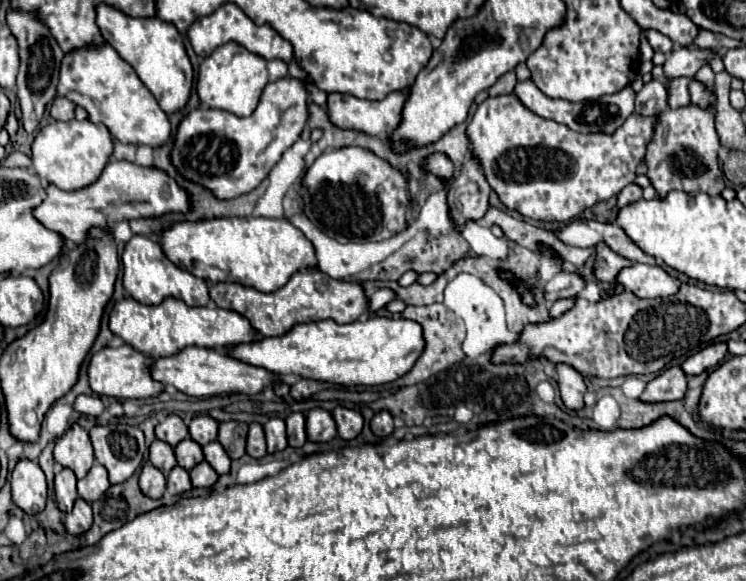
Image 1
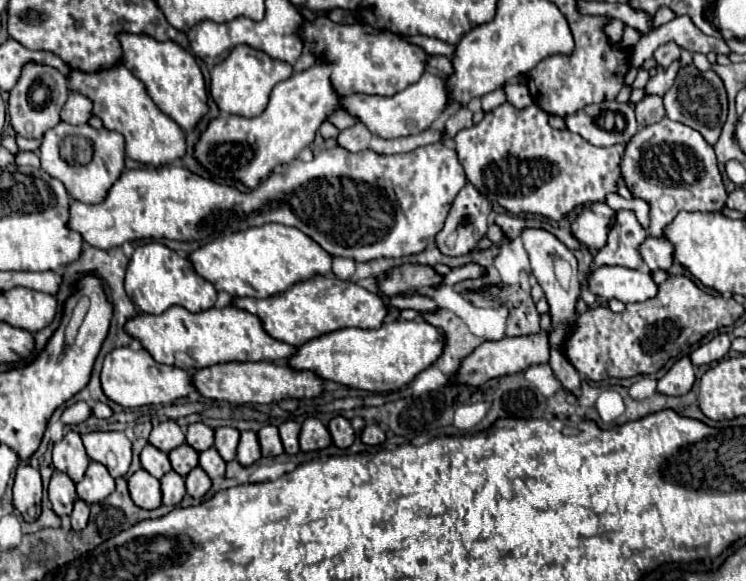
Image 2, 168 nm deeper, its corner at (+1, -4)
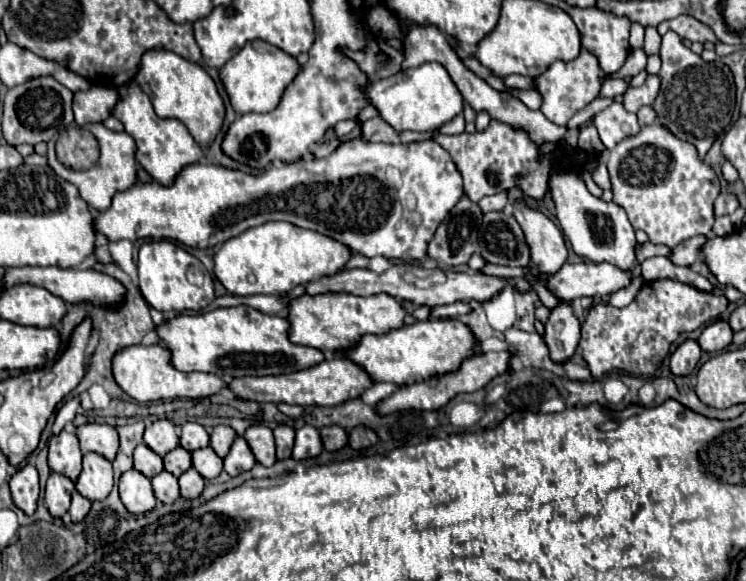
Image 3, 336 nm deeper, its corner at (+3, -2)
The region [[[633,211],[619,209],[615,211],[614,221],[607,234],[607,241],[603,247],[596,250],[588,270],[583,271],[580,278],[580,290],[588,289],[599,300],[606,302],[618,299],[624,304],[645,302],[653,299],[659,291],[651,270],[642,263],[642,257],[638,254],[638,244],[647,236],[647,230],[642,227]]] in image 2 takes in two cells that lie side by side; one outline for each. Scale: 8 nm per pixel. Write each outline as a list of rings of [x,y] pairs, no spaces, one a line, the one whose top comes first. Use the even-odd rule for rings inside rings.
[[[619,209],[615,211],[614,221],[607,234],[603,247],[596,250],[588,270],[583,271],[580,278],[580,290],[588,289],[591,275],[604,266],[620,266],[629,269],[644,268],[642,257],[638,254],[638,244],[647,236],[633,211]]]
[[[604,266],[589,278],[588,291],[606,302],[618,299],[624,304],[645,302],[659,291],[651,270],[629,269],[620,266]]]

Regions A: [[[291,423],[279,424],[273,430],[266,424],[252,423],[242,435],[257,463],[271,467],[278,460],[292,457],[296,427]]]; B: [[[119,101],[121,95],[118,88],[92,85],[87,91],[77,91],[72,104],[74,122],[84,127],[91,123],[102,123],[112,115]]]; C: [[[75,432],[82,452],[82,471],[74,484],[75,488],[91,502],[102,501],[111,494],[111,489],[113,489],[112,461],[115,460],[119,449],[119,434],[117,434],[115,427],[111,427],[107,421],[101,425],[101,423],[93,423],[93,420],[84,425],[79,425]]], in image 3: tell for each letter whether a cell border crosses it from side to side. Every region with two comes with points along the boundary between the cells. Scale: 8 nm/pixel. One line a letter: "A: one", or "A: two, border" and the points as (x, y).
A: two, border (272, 430), (275, 456), (278, 459)
B: one
C: two, border (82, 454), (89, 451), (98, 452), (111, 461)

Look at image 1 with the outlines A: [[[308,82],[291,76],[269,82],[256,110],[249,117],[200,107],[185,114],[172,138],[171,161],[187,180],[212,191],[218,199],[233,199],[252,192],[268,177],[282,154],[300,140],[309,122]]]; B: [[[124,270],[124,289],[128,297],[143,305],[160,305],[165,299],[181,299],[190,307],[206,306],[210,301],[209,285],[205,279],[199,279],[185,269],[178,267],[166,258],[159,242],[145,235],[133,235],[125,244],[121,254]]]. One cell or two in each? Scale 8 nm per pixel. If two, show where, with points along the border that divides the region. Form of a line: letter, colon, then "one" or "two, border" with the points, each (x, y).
A: one
B: one

